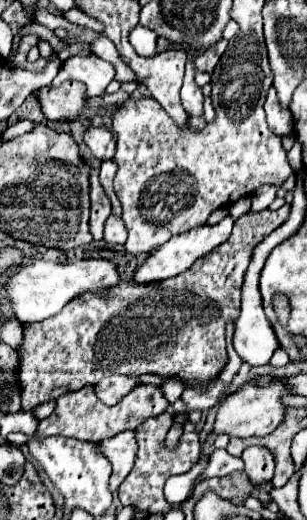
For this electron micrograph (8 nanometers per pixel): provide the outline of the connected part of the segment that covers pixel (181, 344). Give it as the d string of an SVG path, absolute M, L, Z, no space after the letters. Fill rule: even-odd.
M284 205L278 211L250 211L234 223L234 231L226 243L222 243L208 257L202 257L202 261L196 261L178 277L152 285L120 281L110 293L84 293L82 297L74 297L74 301L70 301L62 313L48 317L46 321L24 323L24 339L16 349L22 411L32 411L40 403L58 399L62 393L94 385L110 373L128 377L154 373L160 377L178 377L182 383L198 381L202 385L214 381L228 363L224 339L226 323L234 323L240 313L240 287L252 259L252 251L266 235L278 229L288 215L290 205Z

